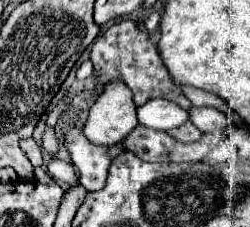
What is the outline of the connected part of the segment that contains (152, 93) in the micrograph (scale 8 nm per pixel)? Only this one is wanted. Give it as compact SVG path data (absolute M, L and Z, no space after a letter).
M122 20L118 24L112 24L110 28L106 28L106 32L102 32L98 36L98 40L92 44L90 60L94 64L96 82L100 86L106 86L108 82L122 78L122 82L132 90L136 106L142 106L152 98L168 98L184 110L188 110L192 106L190 100L182 94L182 90L172 82L172 78L158 54L158 46L150 40L150 36L144 28L138 28L138 24L134 20Z

